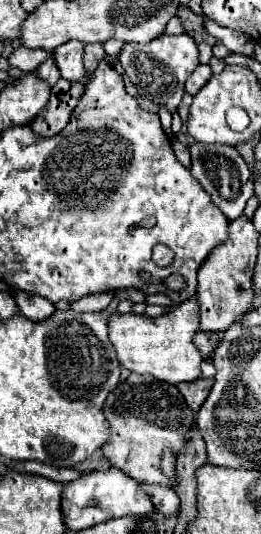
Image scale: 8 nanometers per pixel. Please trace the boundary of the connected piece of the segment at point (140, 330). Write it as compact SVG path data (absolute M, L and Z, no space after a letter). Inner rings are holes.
M195 296L179 306L169 306L169 310L157 318L145 314L113 314L109 322L109 340L117 350L121 366L137 374L151 374L157 380L179 384L193 382L201 376L201 354L193 344L193 336L199 330L199 304Z

